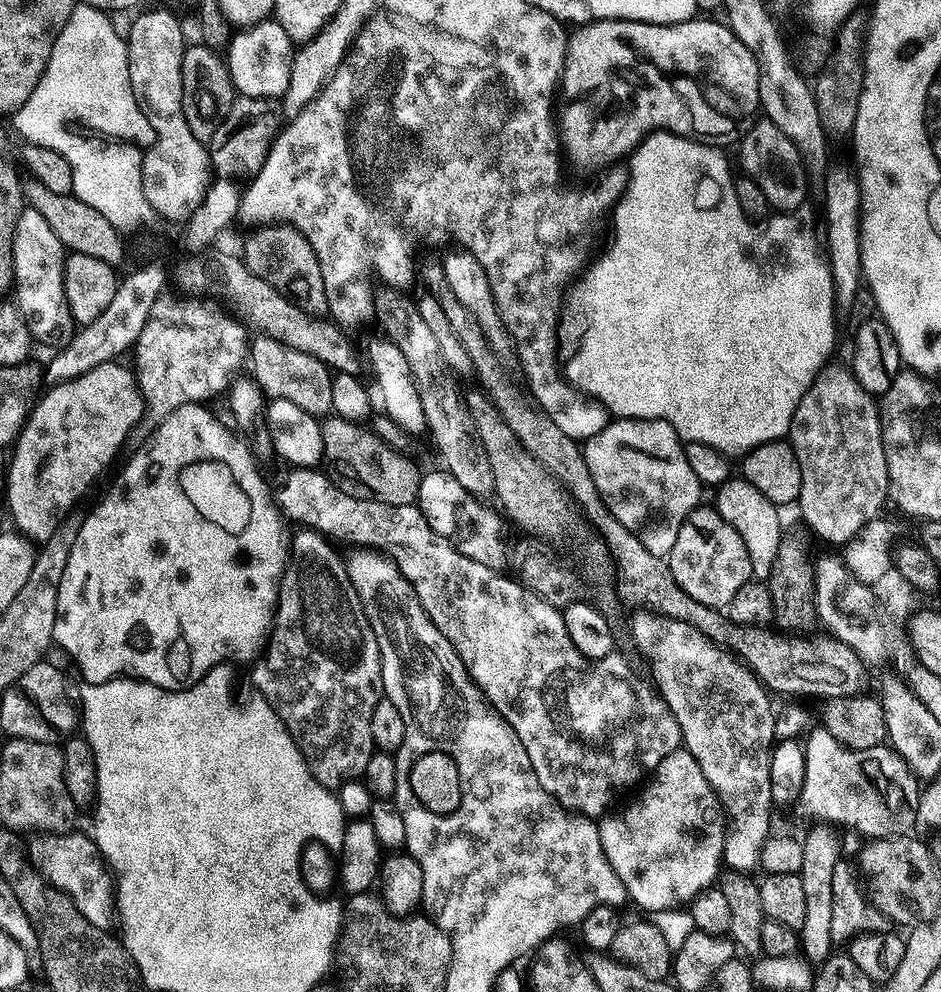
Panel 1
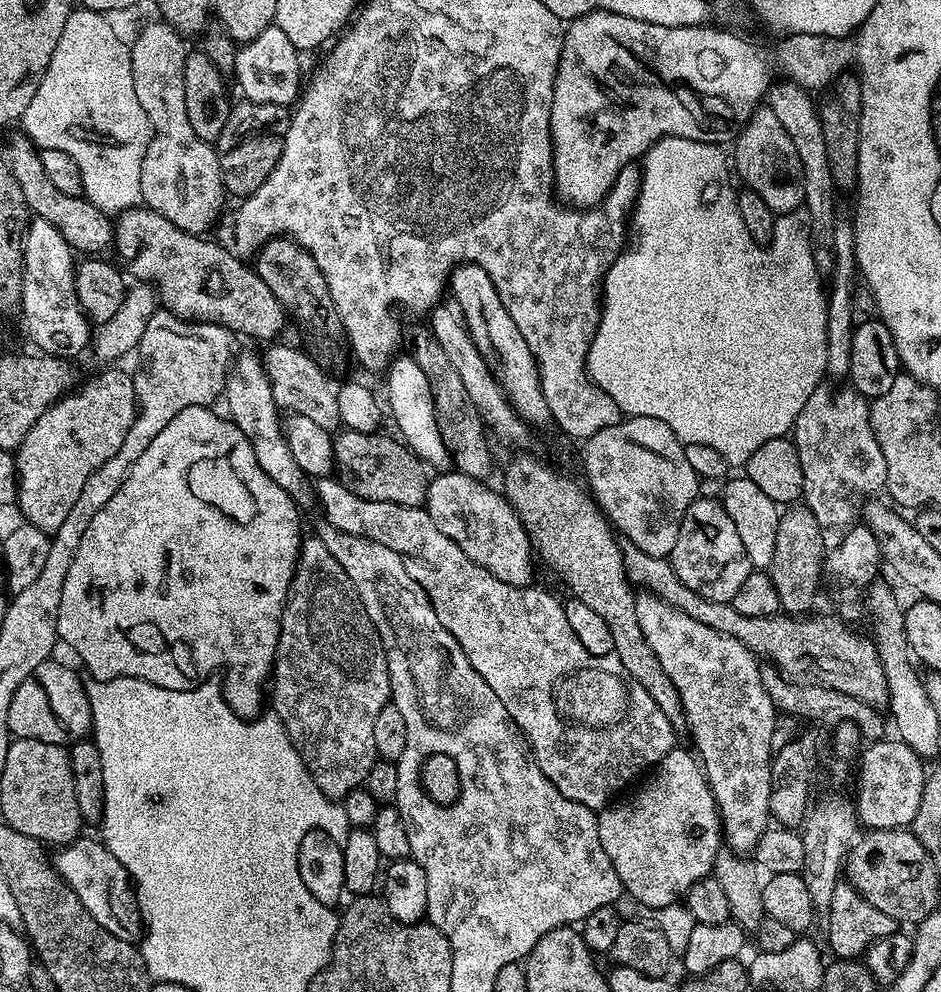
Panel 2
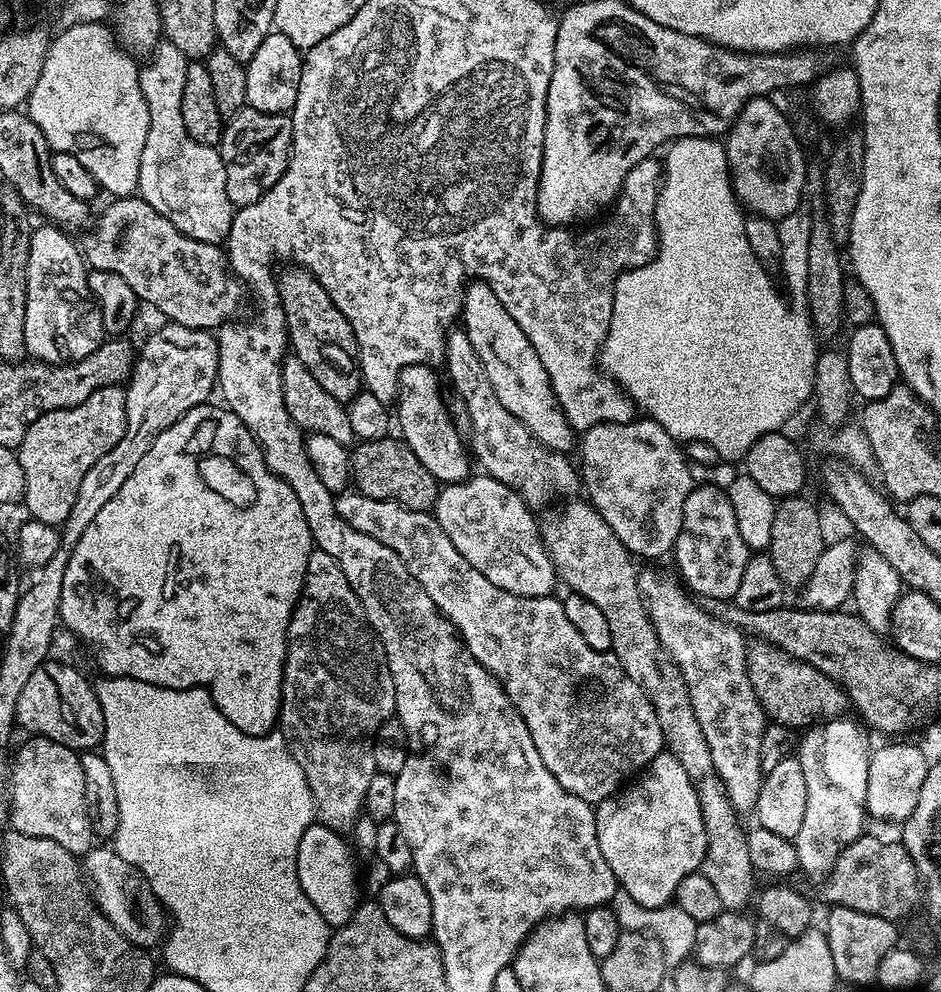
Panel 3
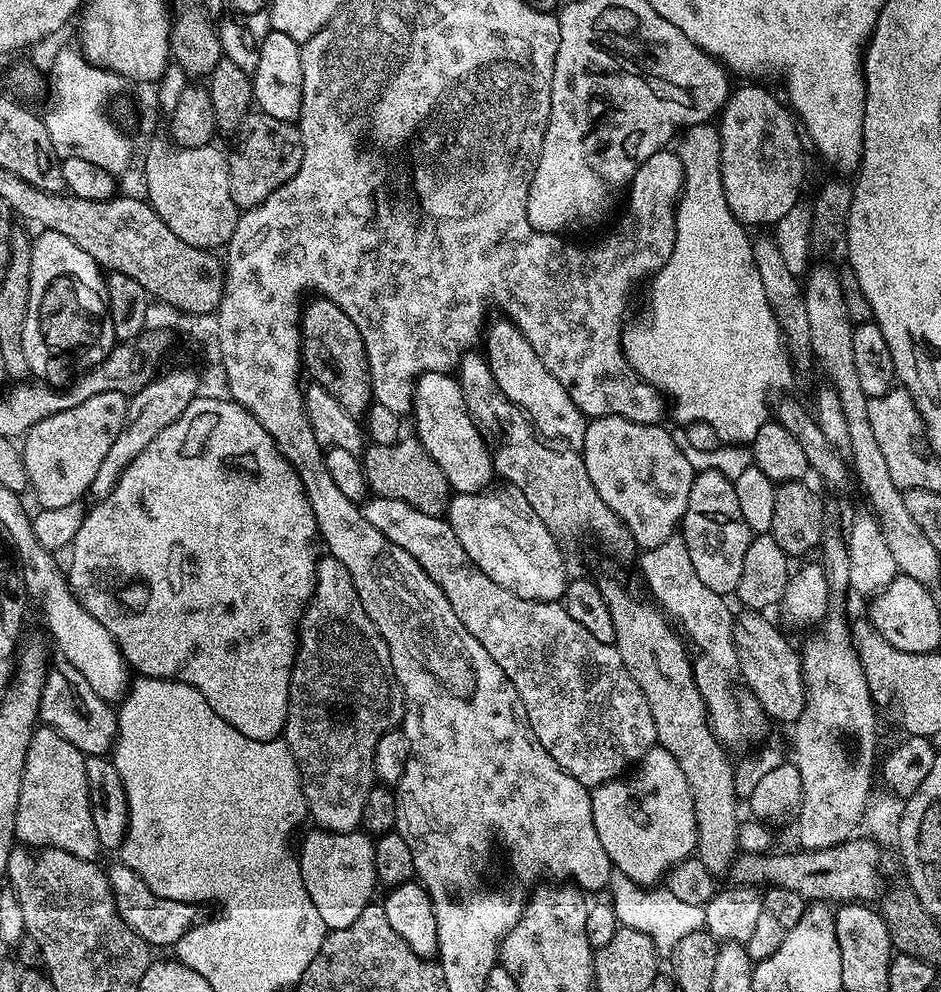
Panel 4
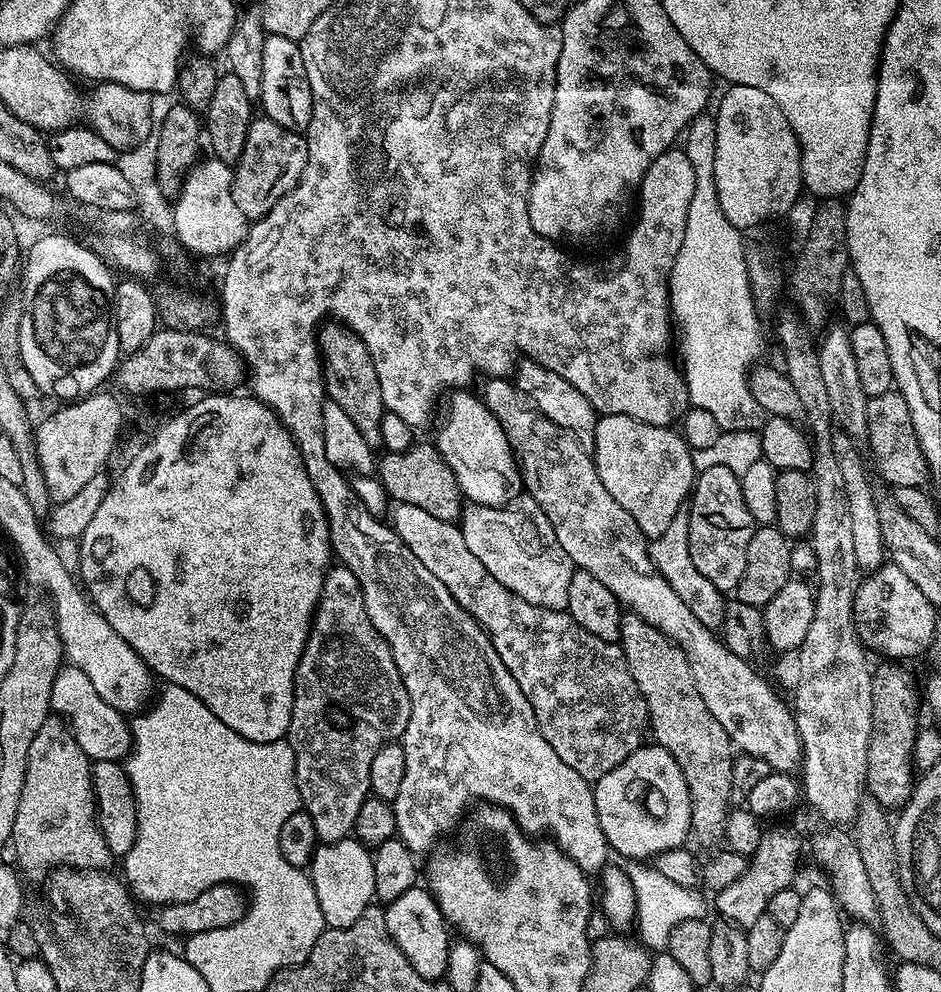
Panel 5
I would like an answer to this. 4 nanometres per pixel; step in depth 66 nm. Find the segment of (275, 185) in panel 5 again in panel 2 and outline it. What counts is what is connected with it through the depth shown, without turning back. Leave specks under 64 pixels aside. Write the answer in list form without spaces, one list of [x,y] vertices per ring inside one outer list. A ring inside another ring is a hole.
[[[246,99],[239,103],[231,105],[226,126],[222,126],[222,134],[214,142],[216,155],[220,158],[220,177],[224,179],[225,193],[235,198],[243,198],[258,190],[258,186],[272,173],[280,157],[290,119],[289,109],[282,104]]]

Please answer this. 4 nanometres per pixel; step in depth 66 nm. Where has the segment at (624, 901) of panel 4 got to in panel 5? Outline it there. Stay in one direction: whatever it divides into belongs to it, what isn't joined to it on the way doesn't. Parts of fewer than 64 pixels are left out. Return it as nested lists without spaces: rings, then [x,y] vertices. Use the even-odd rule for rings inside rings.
[[[629,860],[623,863],[622,869],[629,878],[635,890],[636,915],[638,924],[639,941],[653,953],[663,953],[667,947],[670,934],[674,927],[684,921],[702,920],[707,917],[708,906],[705,900],[698,894],[699,891],[678,886],[656,869],[655,865],[645,861]]]

